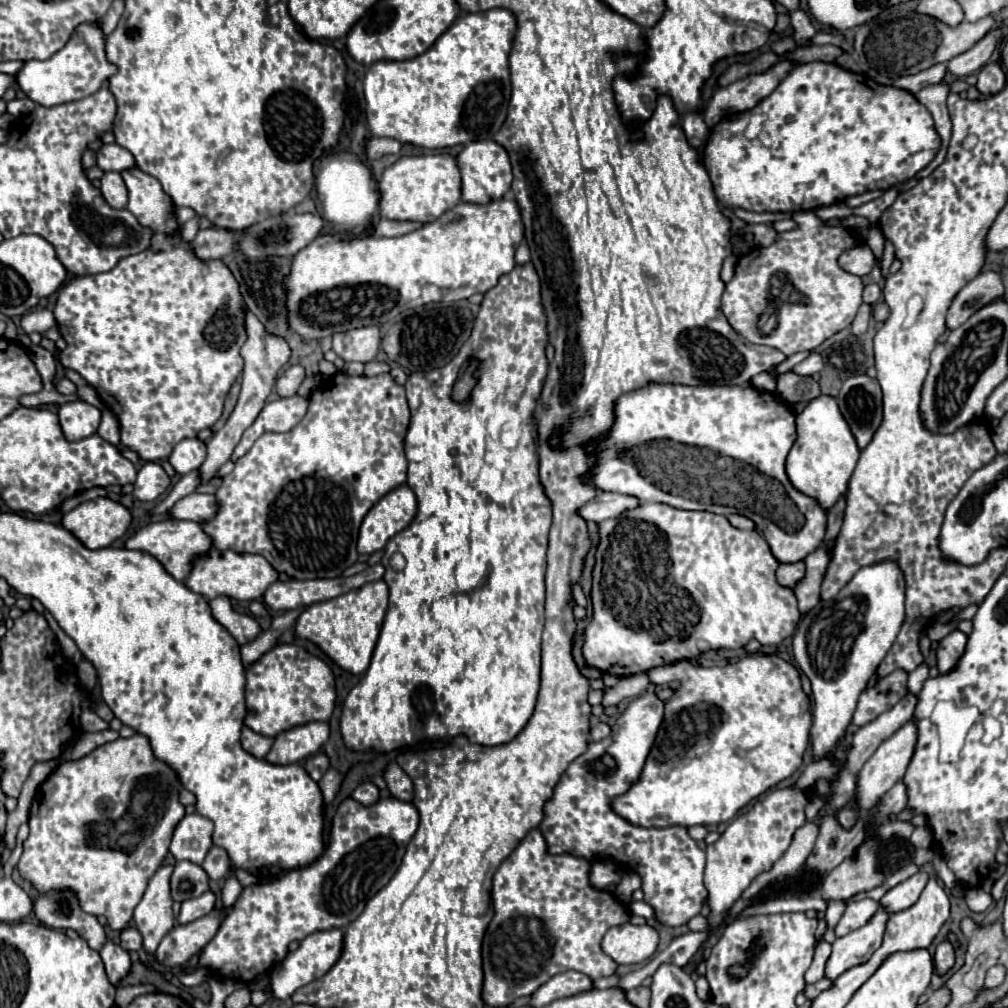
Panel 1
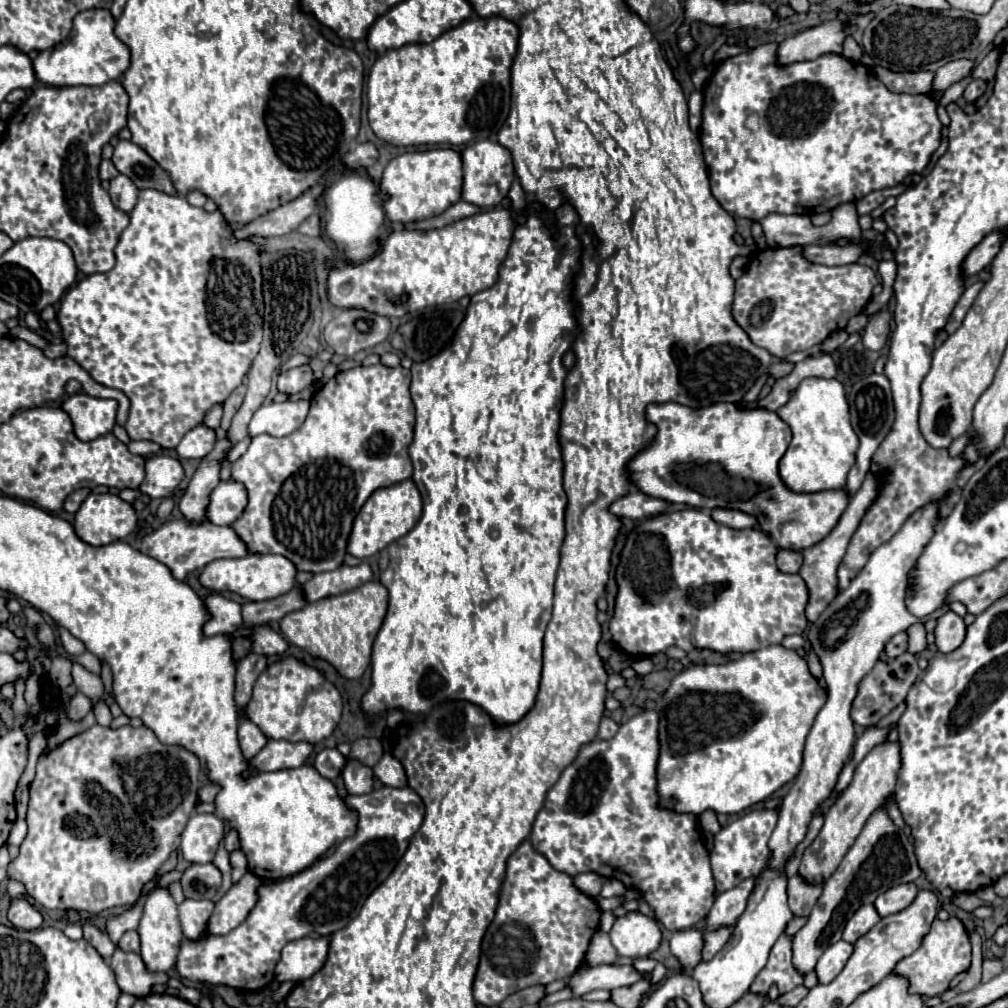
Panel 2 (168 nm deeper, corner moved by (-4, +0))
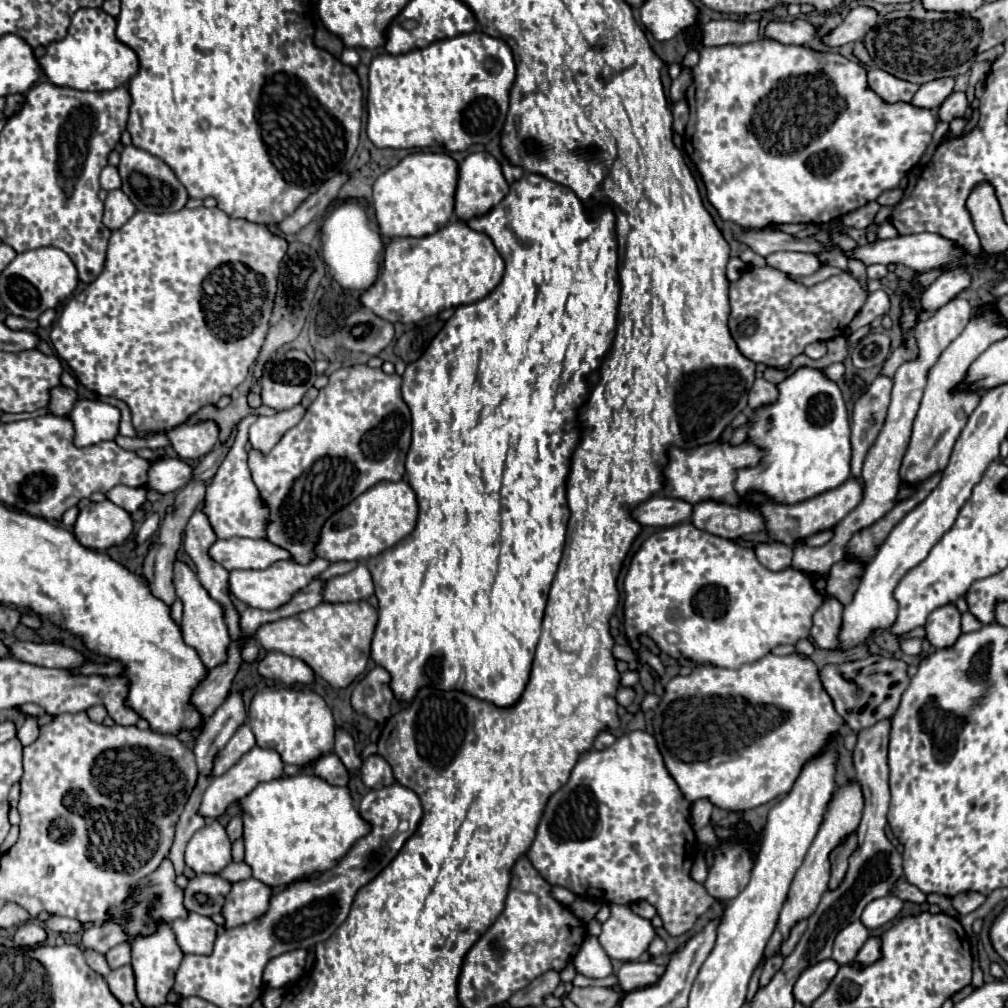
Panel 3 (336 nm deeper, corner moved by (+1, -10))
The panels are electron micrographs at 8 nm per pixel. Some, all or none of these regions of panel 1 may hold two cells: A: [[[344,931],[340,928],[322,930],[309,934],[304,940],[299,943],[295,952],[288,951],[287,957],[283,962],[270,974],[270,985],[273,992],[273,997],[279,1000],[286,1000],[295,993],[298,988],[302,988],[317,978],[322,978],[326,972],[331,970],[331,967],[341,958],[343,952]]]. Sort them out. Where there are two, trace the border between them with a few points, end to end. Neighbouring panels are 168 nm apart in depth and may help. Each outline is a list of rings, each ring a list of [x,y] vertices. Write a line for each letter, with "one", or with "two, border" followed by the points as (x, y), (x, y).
A: one

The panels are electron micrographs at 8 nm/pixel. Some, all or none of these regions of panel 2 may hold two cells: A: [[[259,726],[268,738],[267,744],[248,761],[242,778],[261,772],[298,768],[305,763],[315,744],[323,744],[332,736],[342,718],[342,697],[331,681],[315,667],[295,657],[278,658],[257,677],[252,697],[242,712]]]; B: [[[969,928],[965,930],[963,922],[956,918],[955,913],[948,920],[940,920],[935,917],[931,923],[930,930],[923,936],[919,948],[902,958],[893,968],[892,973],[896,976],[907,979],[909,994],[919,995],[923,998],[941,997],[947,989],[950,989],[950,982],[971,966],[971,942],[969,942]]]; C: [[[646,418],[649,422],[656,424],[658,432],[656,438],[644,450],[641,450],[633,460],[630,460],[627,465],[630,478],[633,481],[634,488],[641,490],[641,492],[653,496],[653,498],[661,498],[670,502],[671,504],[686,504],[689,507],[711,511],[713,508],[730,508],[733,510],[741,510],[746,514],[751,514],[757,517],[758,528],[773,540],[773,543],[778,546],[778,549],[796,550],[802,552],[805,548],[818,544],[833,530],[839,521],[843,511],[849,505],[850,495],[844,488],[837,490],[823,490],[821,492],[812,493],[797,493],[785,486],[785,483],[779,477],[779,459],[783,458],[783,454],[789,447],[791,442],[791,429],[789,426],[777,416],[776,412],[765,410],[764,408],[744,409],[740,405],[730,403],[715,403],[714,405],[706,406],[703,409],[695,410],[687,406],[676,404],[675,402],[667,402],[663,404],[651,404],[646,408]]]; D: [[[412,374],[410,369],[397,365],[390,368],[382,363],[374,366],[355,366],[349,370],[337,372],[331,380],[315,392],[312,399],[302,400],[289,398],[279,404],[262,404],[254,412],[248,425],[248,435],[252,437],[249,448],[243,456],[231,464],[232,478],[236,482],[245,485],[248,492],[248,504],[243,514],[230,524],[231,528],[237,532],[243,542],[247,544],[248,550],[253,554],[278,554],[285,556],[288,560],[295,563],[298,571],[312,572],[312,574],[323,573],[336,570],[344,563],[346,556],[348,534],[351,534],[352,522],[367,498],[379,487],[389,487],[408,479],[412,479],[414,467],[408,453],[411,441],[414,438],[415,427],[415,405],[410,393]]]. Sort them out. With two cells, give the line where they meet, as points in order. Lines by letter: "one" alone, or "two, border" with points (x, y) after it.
A: two, border (268, 739), (281, 738), (292, 742), (307, 741), (313, 745)
B: one
C: one
D: two, border (310, 401), (304, 420), (299, 427), (290, 433), (282, 436), (260, 433), (252, 437)

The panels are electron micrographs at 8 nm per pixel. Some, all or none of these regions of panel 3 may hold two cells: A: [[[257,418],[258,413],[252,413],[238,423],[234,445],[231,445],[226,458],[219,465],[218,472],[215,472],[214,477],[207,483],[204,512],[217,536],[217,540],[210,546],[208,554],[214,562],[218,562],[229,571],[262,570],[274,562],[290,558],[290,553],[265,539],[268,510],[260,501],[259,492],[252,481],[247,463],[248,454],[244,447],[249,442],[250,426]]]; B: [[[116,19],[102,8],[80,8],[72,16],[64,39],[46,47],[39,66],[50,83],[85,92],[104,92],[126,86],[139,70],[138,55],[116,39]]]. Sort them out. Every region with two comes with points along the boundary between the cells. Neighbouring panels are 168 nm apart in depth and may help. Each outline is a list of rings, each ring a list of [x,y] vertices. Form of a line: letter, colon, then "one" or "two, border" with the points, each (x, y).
A: two, border (217, 539), (235, 536), (264, 539)
B: one

